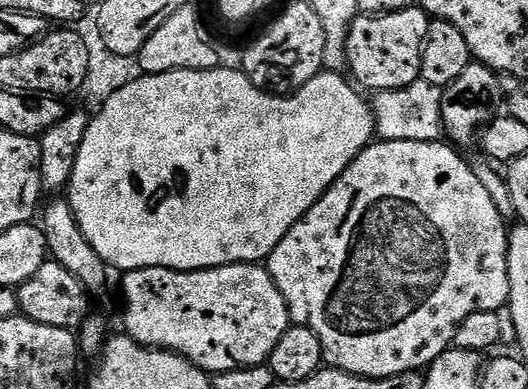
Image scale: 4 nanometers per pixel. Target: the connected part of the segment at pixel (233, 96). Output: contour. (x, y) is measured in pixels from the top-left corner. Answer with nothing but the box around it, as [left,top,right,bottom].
[67,69,374,271]

